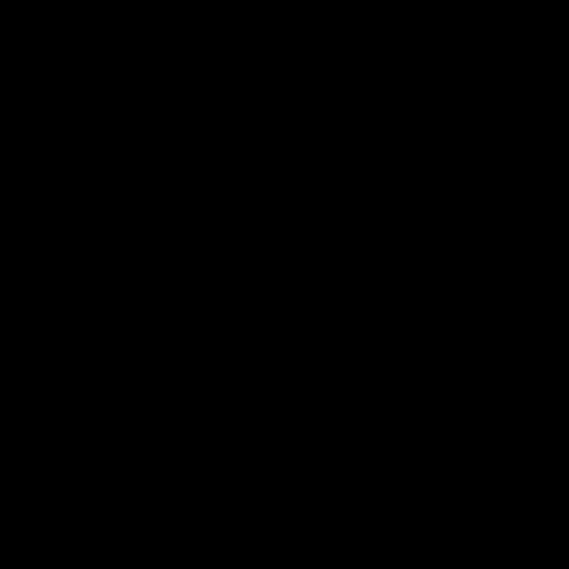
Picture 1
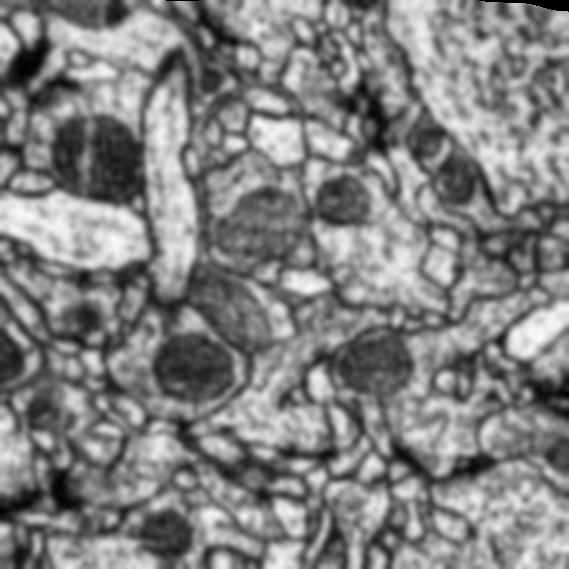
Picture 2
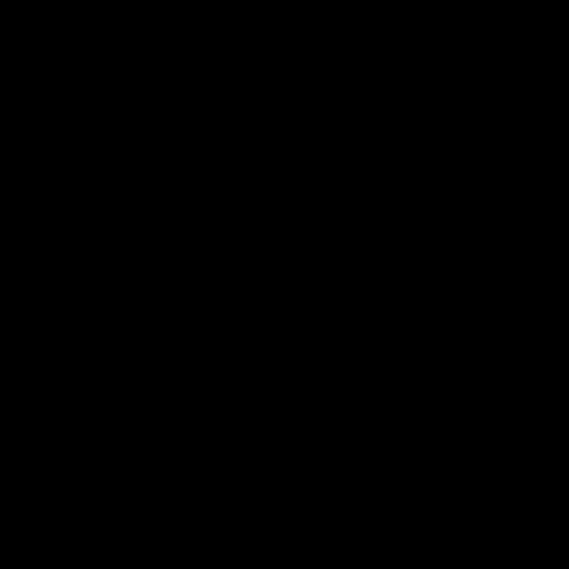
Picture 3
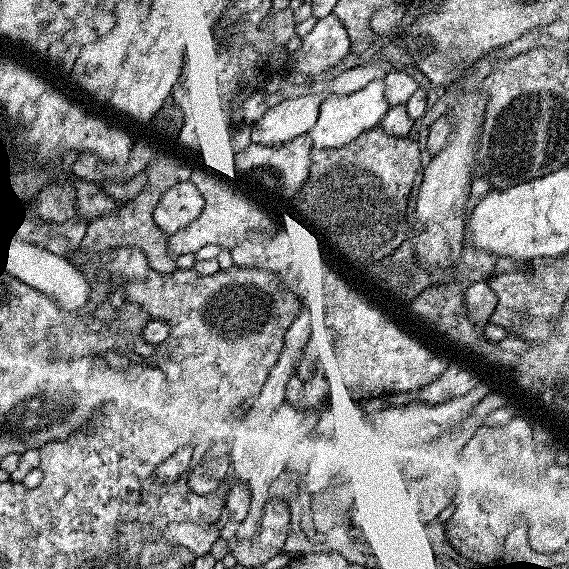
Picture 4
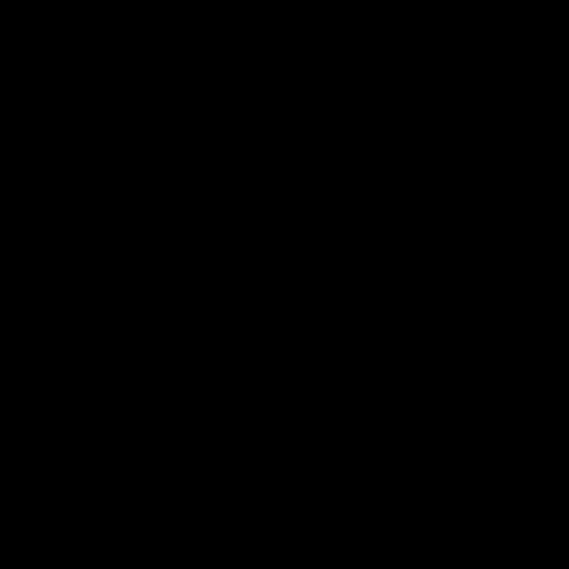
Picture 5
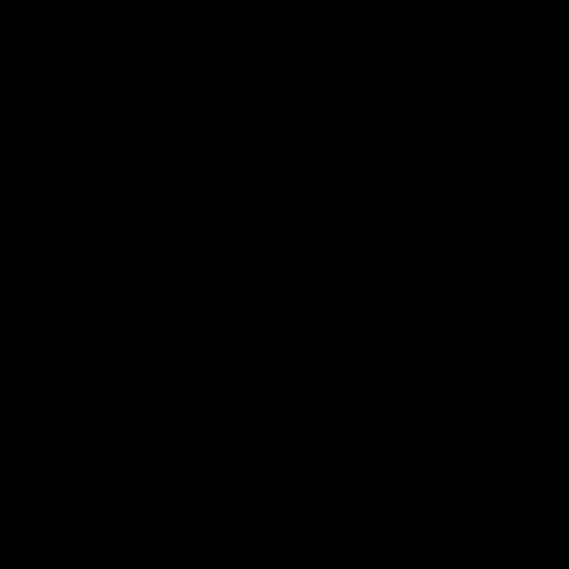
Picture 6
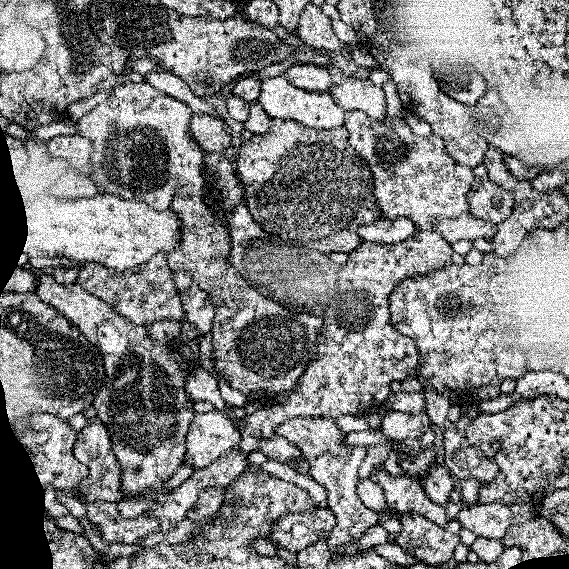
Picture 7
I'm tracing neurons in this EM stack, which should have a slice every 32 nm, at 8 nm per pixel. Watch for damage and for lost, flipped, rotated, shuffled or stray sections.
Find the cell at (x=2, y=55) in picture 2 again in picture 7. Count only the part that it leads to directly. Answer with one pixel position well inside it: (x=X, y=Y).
(x=20, y=47)

